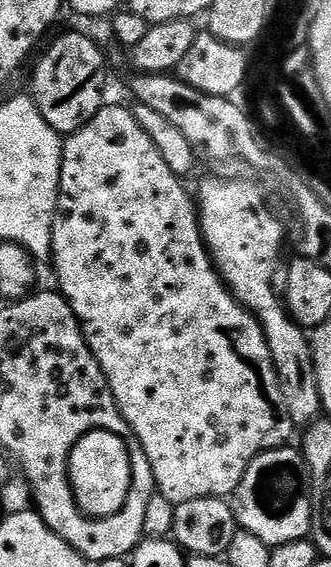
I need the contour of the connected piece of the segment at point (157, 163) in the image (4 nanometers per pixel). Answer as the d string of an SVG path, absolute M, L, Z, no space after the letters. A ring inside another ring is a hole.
M102 106L99 113L95 113L95 117L91 117L91 121L87 121L87 125L83 125L73 135L68 136L63 143L63 157L61 158L61 192L57 198L57 208L55 209L55 217L53 218L53 258L51 260L51 268L57 274L56 286L59 288L65 300L71 305L71 309L75 313L77 322L81 325L81 331L85 334L87 345L91 349L91 353L97 358L97 363L101 366L101 372L105 375L105 380L109 383L111 393L117 402L117 408L121 410L121 416L127 421L127 425L133 430L133 435L139 441L139 445L143 449L143 453L147 453L147 461L151 461L151 473L155 477L155 485L157 486L156 494L167 497L167 501L171 501L174 505L183 501L195 501L199 497L211 497L212 499L225 499L232 496L233 490L239 485L239 481L243 481L243 473L247 473L247 465L255 457L259 457L263 452L270 451L276 447L286 446L290 442L289 439L295 434L295 428L291 417L287 413L287 405L283 405L283 393L279 389L279 381L277 380L277 371L273 367L273 358L269 352L269 346L265 340L265 330L261 327L254 315L246 307L242 307L238 303L237 298L225 286L221 275L213 265L213 258L209 256L209 248L205 246L205 236L201 233L201 221L199 218L198 208L195 206L195 199L192 194L188 195L185 192L182 176L175 174L171 169L171 165L167 165L167 161L163 161L163 153L159 153L159 149L155 149L155 141L151 141L151 137L147 137L147 133L143 133L143 125L139 125L139 121L135 121L132 110L126 107L109 107Z

